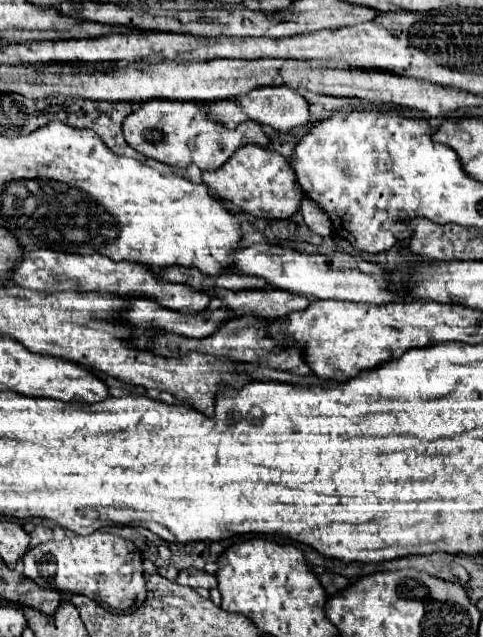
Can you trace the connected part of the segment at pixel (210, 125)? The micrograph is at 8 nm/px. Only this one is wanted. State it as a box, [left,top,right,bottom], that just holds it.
[123,100,269,170]

